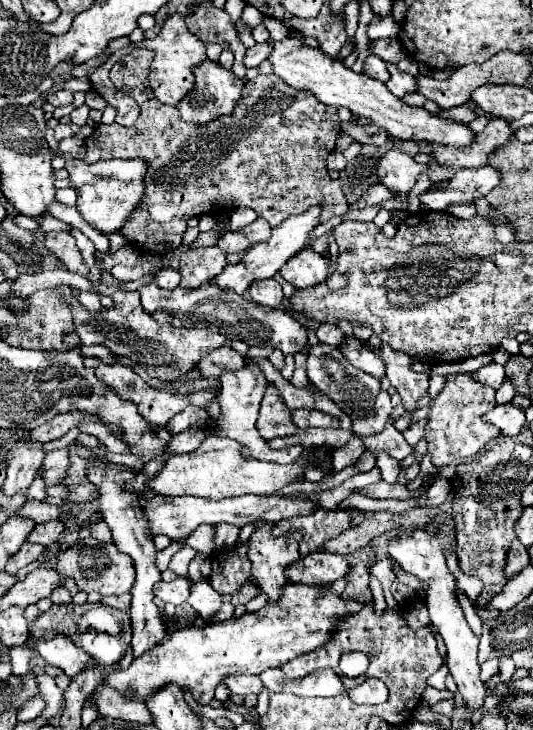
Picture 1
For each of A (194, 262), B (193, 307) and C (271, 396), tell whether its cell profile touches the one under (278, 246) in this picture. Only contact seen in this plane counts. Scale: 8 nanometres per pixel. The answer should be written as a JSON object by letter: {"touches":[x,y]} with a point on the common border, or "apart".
{"A":{"touches":[221,272]},"B":{"touches":[227,288]},"C":"apart"}

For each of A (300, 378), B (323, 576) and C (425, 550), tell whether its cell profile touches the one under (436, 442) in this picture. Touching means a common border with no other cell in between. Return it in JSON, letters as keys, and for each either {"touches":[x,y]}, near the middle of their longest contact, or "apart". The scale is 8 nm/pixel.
{"A":"apart","B":"apart","C":"apart"}

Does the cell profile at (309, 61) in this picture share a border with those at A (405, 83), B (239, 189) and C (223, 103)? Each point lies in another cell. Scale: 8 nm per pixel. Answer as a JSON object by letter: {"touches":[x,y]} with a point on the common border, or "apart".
{"A":{"touches":[391,92]},"B":{"touches":[303,90]},"C":"apart"}

